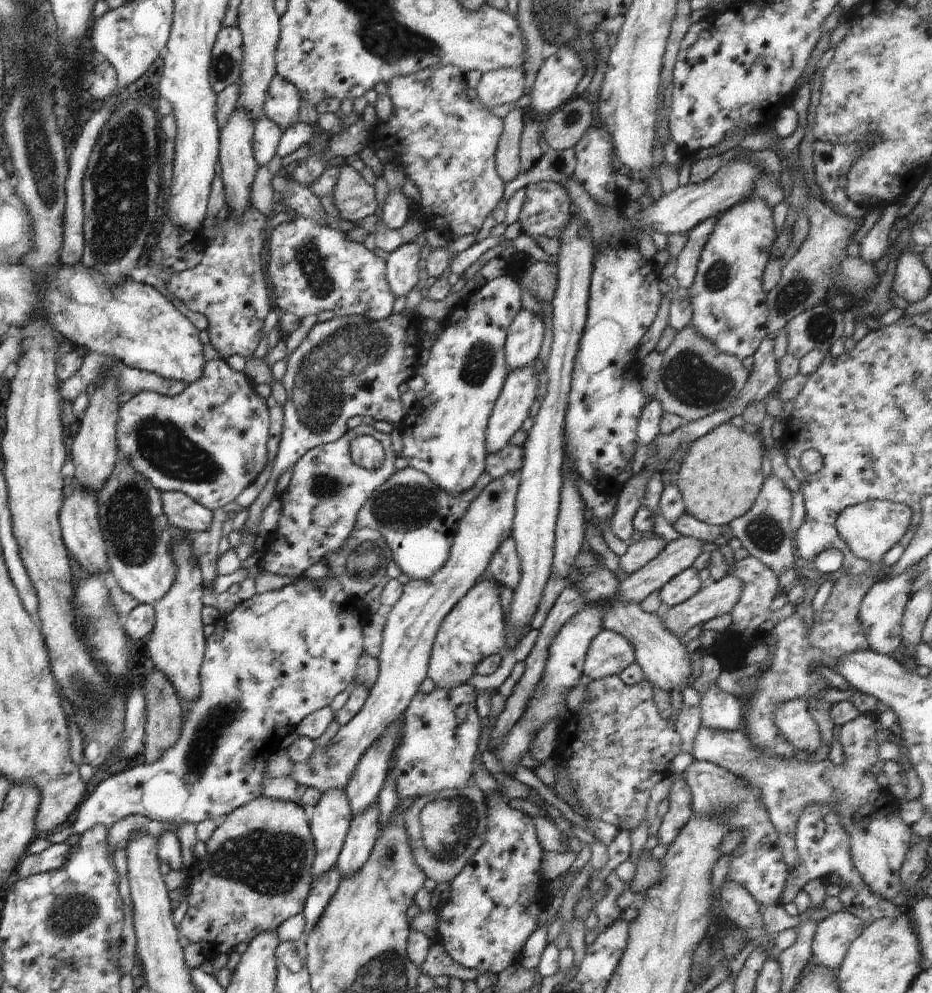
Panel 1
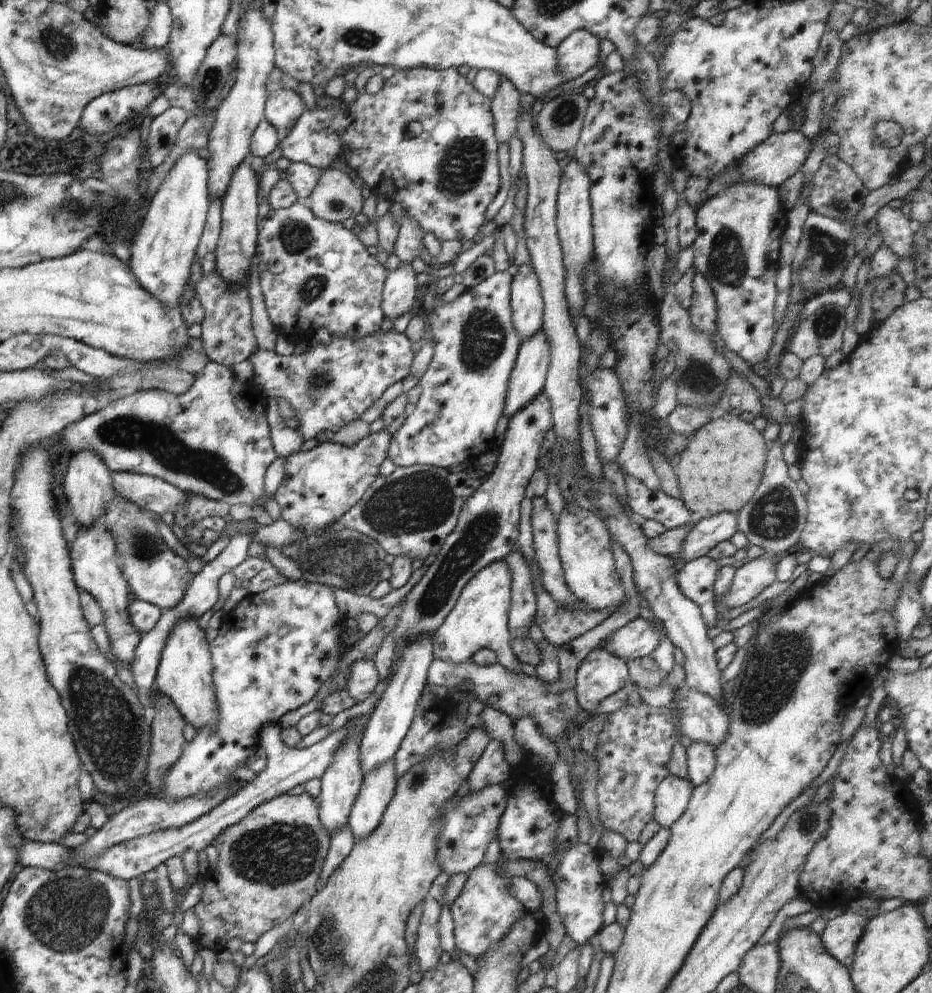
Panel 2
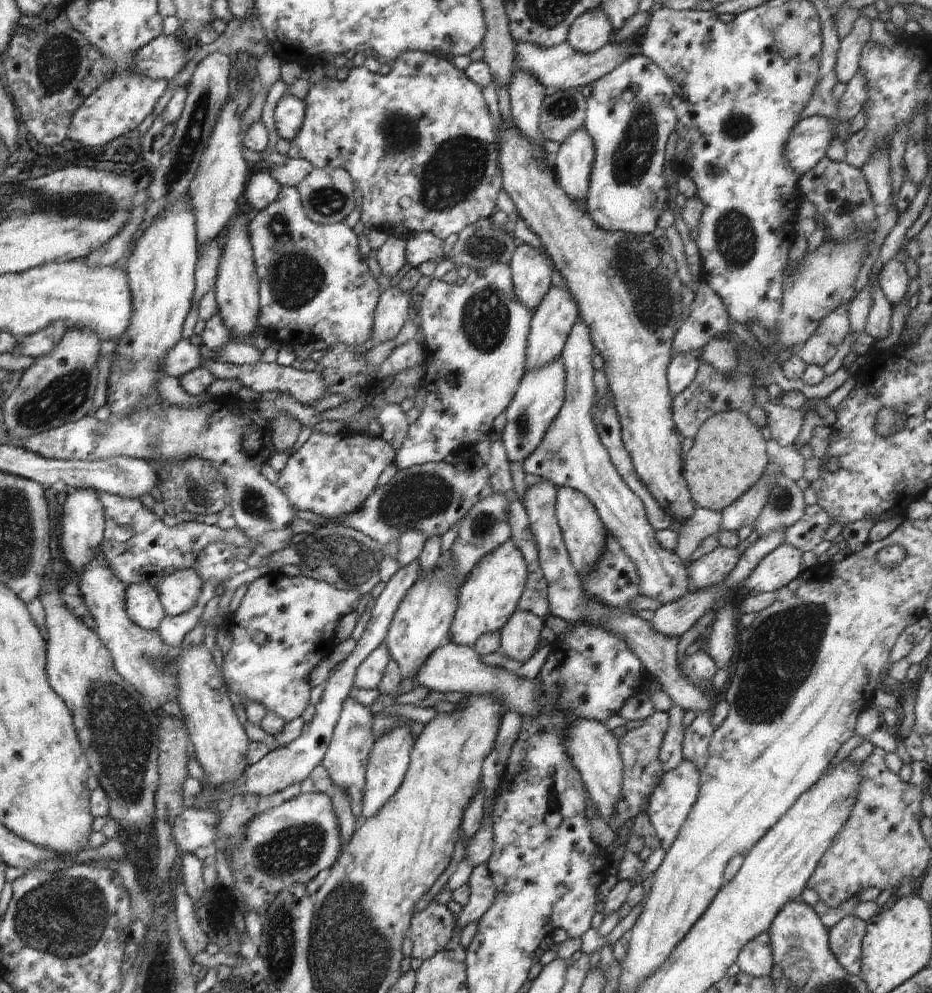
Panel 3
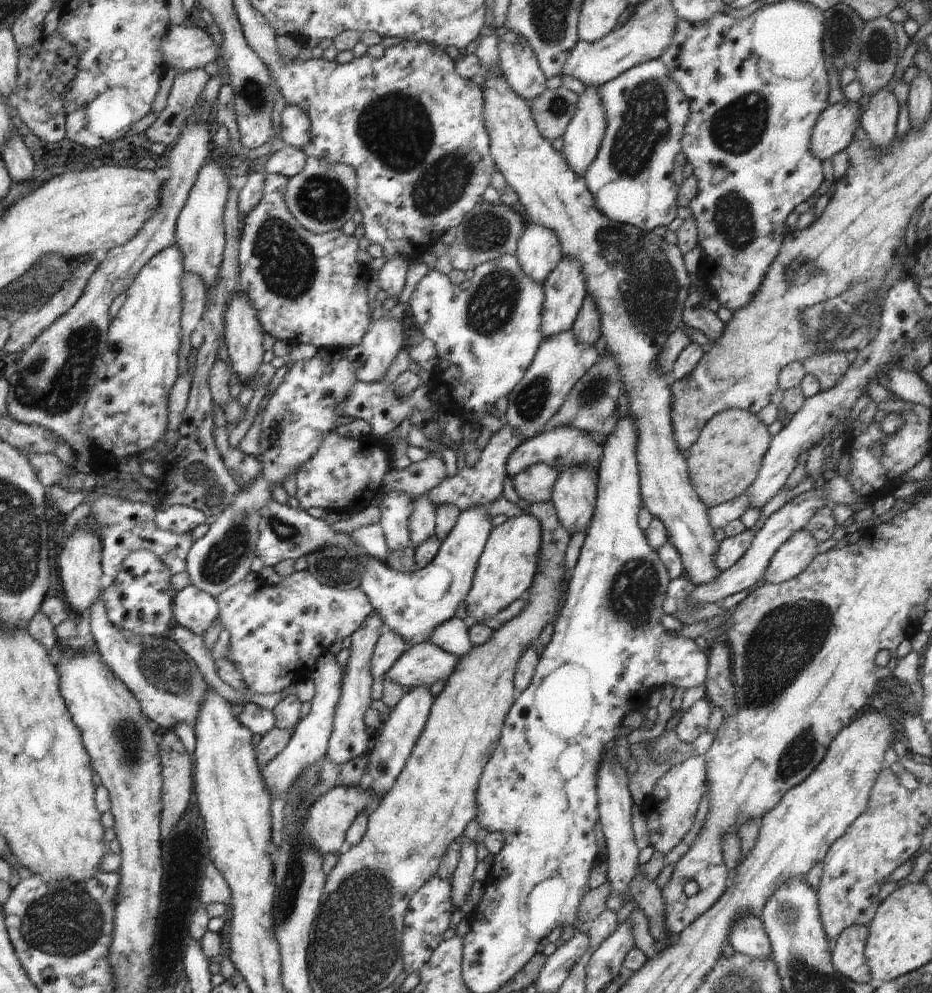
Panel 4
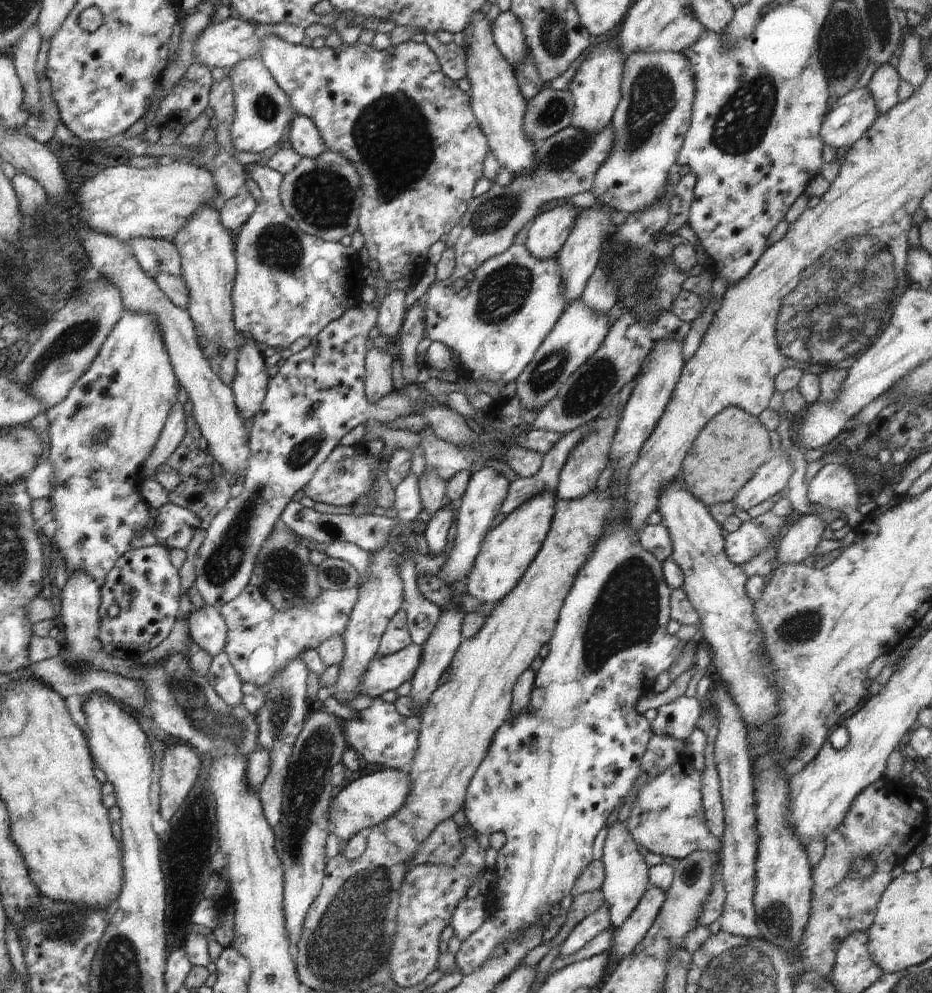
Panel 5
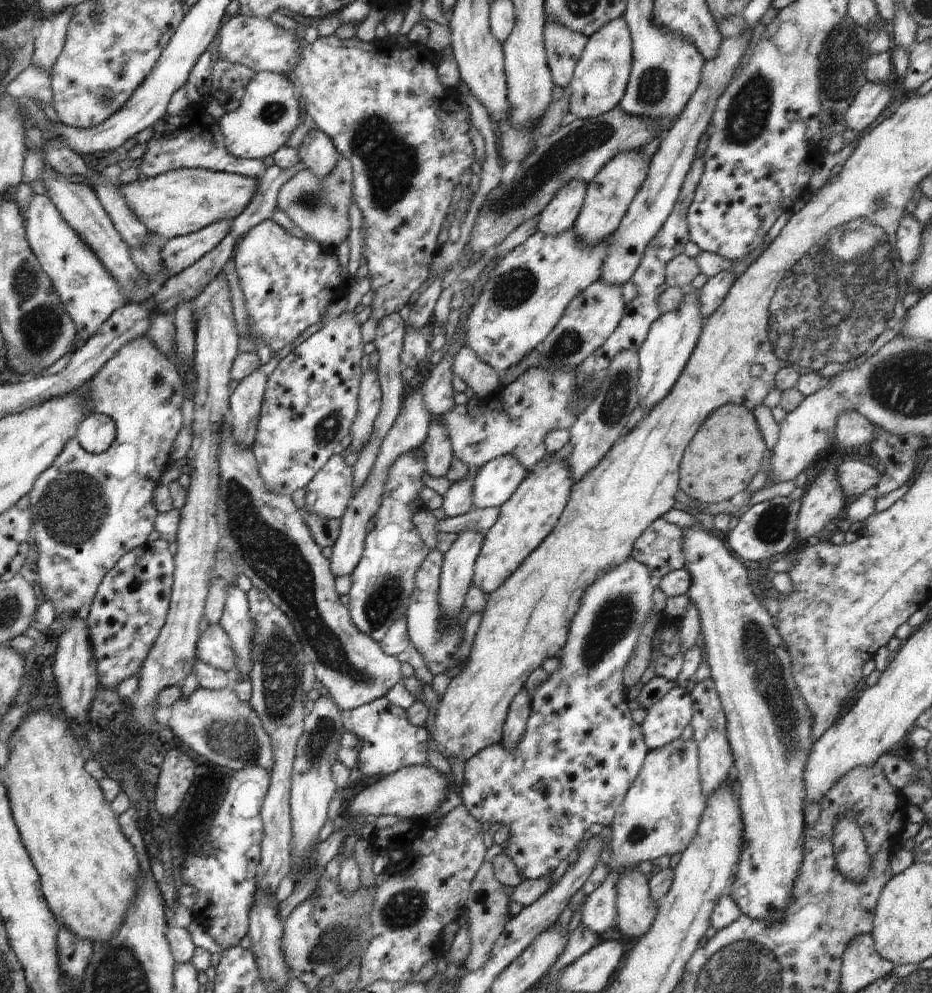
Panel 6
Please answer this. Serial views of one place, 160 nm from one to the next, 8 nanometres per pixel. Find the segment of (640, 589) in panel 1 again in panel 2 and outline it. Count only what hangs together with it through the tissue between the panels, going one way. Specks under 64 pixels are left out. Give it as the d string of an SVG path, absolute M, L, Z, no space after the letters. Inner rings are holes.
M722 511L717 515L702 518L687 534L683 549L674 557L686 561L707 555L712 548L722 541L727 541L738 532L739 514L736 511Z

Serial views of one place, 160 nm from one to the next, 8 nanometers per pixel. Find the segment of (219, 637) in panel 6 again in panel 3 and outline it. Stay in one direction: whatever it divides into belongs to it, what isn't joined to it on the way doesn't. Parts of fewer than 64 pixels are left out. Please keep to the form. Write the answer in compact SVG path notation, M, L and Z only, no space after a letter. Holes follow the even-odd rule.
M192 567L161 575L153 582L165 613L173 617L189 613L198 604L205 585Z

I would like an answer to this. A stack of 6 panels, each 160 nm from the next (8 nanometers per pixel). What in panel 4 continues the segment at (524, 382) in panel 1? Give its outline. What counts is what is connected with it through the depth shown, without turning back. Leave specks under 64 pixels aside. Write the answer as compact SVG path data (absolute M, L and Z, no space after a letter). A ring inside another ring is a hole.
M564 255L543 282L545 297L542 311L541 331L544 338L572 329L583 300L587 297L585 274L579 262Z

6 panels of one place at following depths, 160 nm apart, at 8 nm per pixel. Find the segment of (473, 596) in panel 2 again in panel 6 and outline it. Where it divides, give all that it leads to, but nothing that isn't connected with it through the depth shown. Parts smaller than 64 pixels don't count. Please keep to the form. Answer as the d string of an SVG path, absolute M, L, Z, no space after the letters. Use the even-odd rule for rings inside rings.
M547 456L528 471L528 476L516 488L514 494L500 507L496 524L484 536L473 576L472 586L476 586L476 590L480 588L480 592L488 597L522 566L522 562L556 527L570 498L572 486L574 480L564 460L552 460Z

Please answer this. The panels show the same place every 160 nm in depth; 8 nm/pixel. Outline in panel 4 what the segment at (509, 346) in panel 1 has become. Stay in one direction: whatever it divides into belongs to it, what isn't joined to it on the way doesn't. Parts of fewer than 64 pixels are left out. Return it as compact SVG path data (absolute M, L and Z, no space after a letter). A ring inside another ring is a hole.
M534 223L526 225L515 254L522 270L536 282L544 282L563 257L557 234Z

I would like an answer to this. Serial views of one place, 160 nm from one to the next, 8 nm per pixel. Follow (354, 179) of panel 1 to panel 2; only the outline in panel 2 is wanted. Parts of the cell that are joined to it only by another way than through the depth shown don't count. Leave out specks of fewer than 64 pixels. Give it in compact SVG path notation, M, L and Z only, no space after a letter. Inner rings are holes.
M332 167L323 170L323 175L305 202L314 216L329 223L344 223L346 218L355 218L360 214L364 204L362 191L354 185L352 176Z

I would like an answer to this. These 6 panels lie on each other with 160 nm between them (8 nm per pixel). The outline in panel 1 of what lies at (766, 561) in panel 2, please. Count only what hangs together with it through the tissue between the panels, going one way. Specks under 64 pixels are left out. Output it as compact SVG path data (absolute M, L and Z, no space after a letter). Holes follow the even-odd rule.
M730 571L719 581L709 581L694 596L659 612L665 629L681 638L688 629L730 612L742 596L744 583Z

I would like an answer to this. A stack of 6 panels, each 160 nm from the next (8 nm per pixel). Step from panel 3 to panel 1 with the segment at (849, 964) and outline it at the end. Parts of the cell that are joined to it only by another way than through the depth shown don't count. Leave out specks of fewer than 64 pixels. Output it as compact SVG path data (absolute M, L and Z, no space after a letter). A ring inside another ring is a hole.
M850 911L829 915L817 925L813 936L811 951L814 962L835 971L863 928L863 922Z

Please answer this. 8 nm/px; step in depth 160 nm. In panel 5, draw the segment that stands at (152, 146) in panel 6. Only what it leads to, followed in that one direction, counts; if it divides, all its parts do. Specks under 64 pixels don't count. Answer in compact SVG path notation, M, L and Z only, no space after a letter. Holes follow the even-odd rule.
M259 164L250 168L248 178L258 185L263 198L240 228L234 245L237 274L231 295L232 322L238 335L250 334L250 338L258 343L262 342L275 349L286 349L300 338L314 340L330 322L338 320L346 310L360 306L367 273L351 245L342 246L340 242L325 242L316 236L309 236L286 214L280 199L283 180L280 172Z

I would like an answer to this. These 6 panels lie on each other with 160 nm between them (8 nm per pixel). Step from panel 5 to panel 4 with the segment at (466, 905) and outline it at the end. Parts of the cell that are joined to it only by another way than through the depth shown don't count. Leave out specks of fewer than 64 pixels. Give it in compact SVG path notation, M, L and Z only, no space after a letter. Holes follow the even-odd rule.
M463 836L460 837L460 858L459 863L457 864L456 870L454 871L452 880L451 880L451 901L455 906L455 910L460 910L461 906L464 906L464 902L466 902L466 898L468 898L468 894L470 892L472 883L475 881L474 877L474 869L478 864L478 860L476 859L476 841L471 841Z

